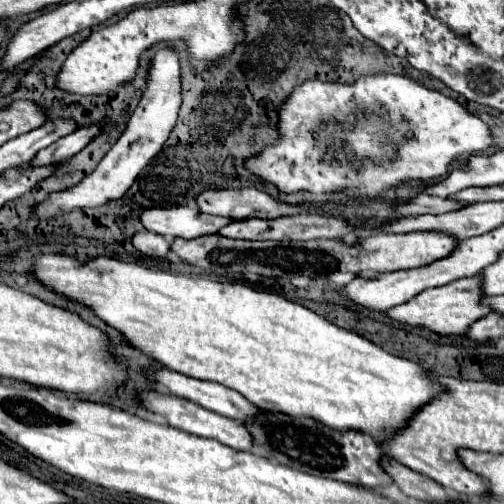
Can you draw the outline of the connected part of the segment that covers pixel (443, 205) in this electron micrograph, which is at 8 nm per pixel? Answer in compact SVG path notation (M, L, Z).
M420 194L412 202L406 202L402 206L396 206L400 216L418 216L418 214L446 214L452 210L466 208L468 204L456 202L452 198L438 198L438 196L428 196Z

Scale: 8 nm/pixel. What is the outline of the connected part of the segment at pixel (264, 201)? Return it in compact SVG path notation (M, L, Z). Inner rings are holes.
M258 188L238 190L202 190L196 198L198 210L204 214L226 216L230 220L246 218L278 218L308 212L308 206L290 206L274 200Z

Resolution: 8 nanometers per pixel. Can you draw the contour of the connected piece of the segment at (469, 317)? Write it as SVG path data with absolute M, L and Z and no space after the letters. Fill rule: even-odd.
M476 274L472 278L460 278L456 282L450 282L448 286L440 286L440 288L432 288L432 290L424 290L420 292L416 298L394 306L392 310L388 310L386 314L398 322L406 322L410 326L424 326L430 328L432 332L440 334L440 336L452 336L452 334L464 334L468 332L468 328L484 318L486 314L492 312L490 306L482 304L484 292L482 292L482 274Z

